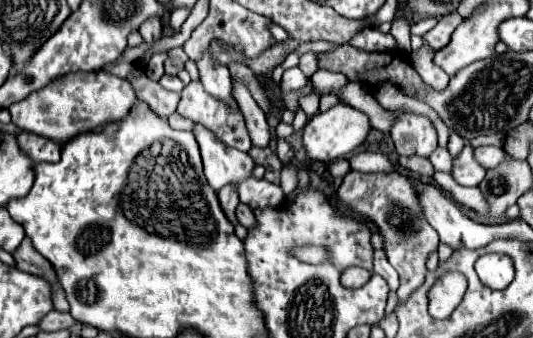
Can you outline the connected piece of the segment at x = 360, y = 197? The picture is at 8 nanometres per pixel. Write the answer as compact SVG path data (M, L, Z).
M349 171L337 191L337 199L343 203L345 211L357 215L361 219L373 221L383 239L385 239L385 253L393 269L399 273L401 287L397 291L399 301L405 301L411 291L415 291L425 281L425 261L431 251L437 249L439 237L427 219L423 217L423 209L419 209L417 191L409 177L399 173L361 173Z

